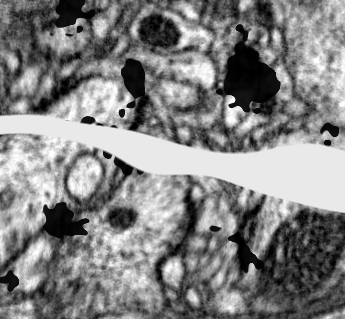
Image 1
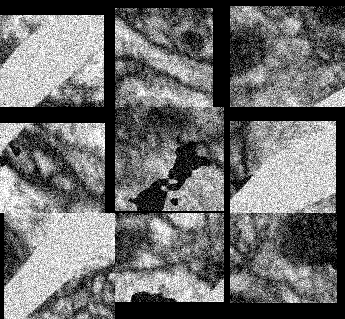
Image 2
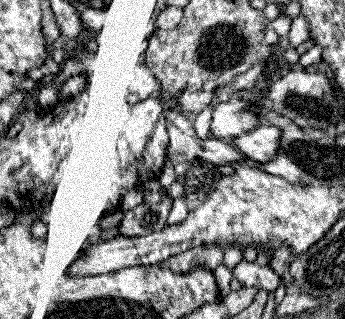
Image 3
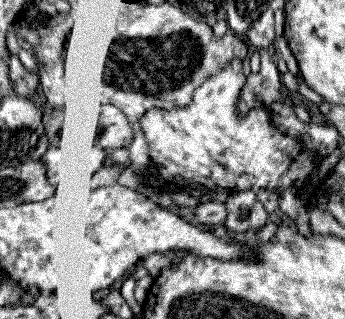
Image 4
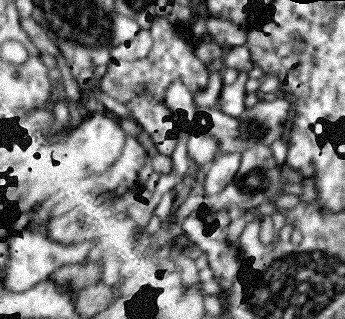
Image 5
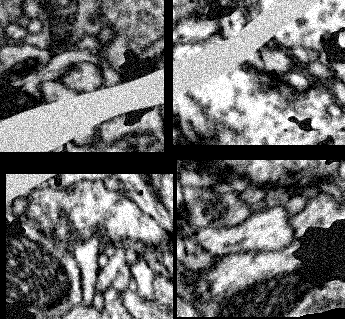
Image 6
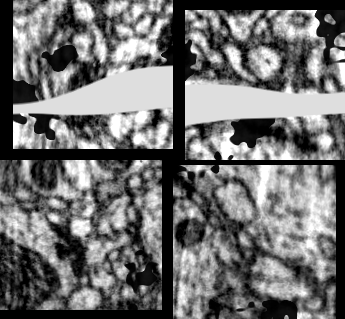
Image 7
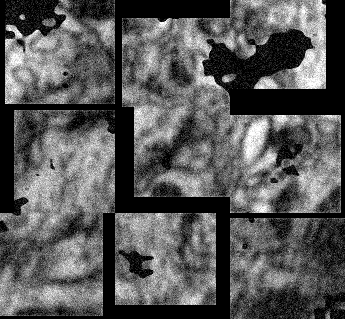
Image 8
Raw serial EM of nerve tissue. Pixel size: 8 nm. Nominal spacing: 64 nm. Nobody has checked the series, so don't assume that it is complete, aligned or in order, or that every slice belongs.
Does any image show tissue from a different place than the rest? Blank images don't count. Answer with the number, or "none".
none

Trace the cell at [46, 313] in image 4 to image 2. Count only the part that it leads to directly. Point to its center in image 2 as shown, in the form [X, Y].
[67, 306]

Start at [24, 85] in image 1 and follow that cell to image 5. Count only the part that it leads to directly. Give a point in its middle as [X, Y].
[38, 121]

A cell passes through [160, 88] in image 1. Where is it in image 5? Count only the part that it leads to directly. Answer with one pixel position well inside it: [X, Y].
[140, 84]

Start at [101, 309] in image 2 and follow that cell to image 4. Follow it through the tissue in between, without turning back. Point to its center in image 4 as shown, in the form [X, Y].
[114, 302]

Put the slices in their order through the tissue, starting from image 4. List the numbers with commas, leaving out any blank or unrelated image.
4, 2, 3, 6, 5, 8, 7, 1

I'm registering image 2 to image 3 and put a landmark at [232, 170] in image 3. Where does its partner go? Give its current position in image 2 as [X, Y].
[191, 271]

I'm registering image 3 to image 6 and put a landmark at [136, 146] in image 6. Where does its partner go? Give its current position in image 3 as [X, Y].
[193, 168]

